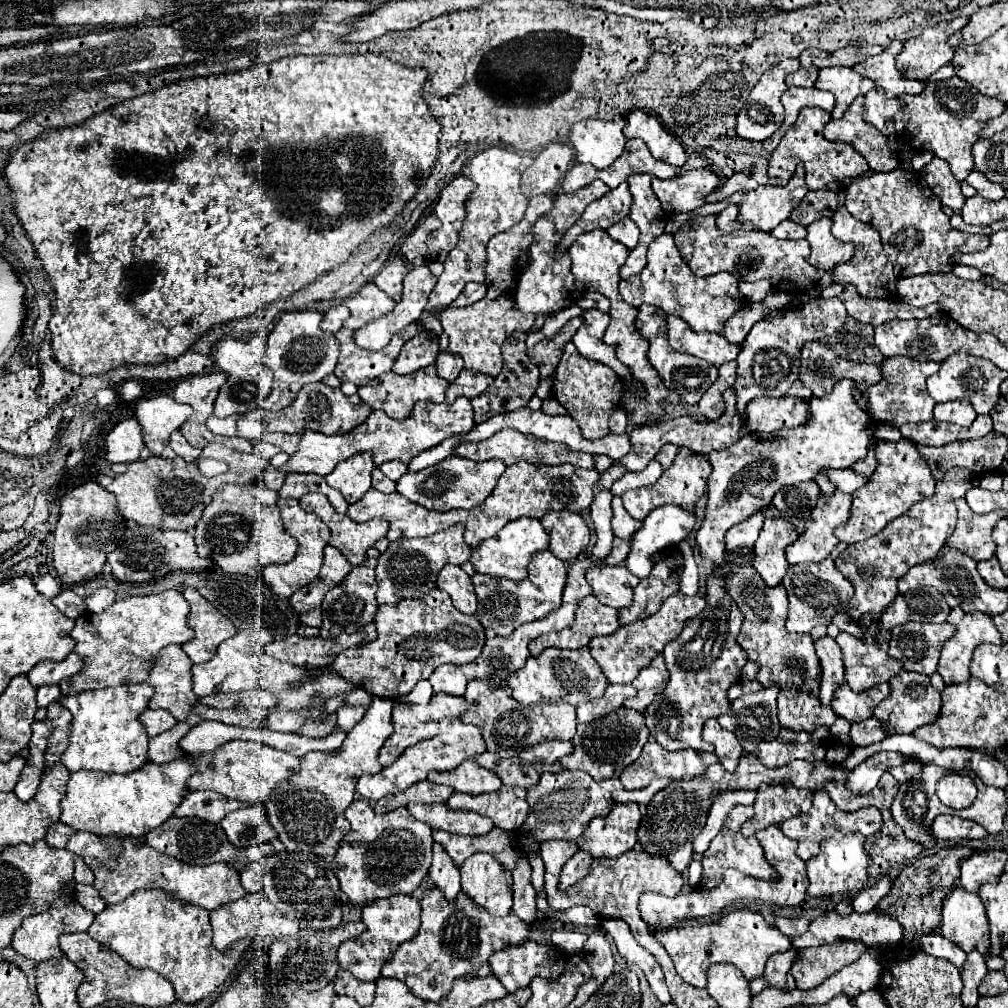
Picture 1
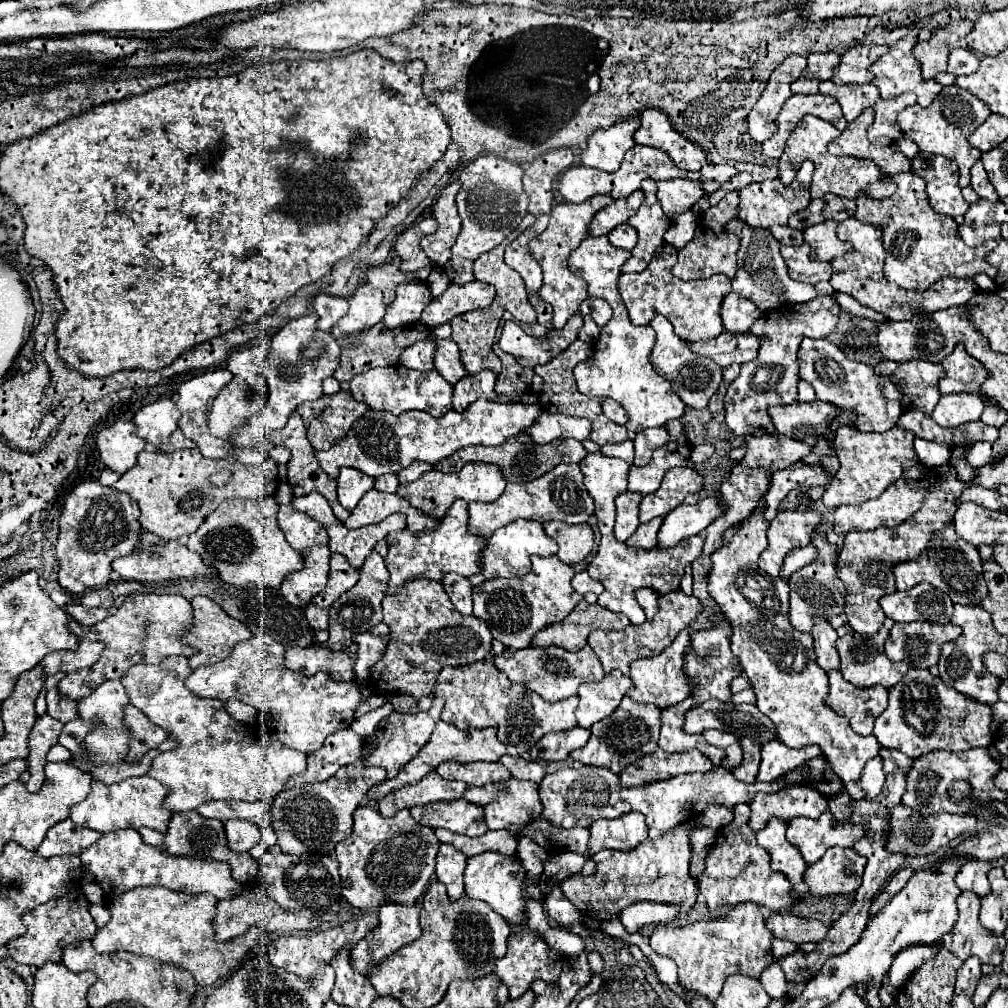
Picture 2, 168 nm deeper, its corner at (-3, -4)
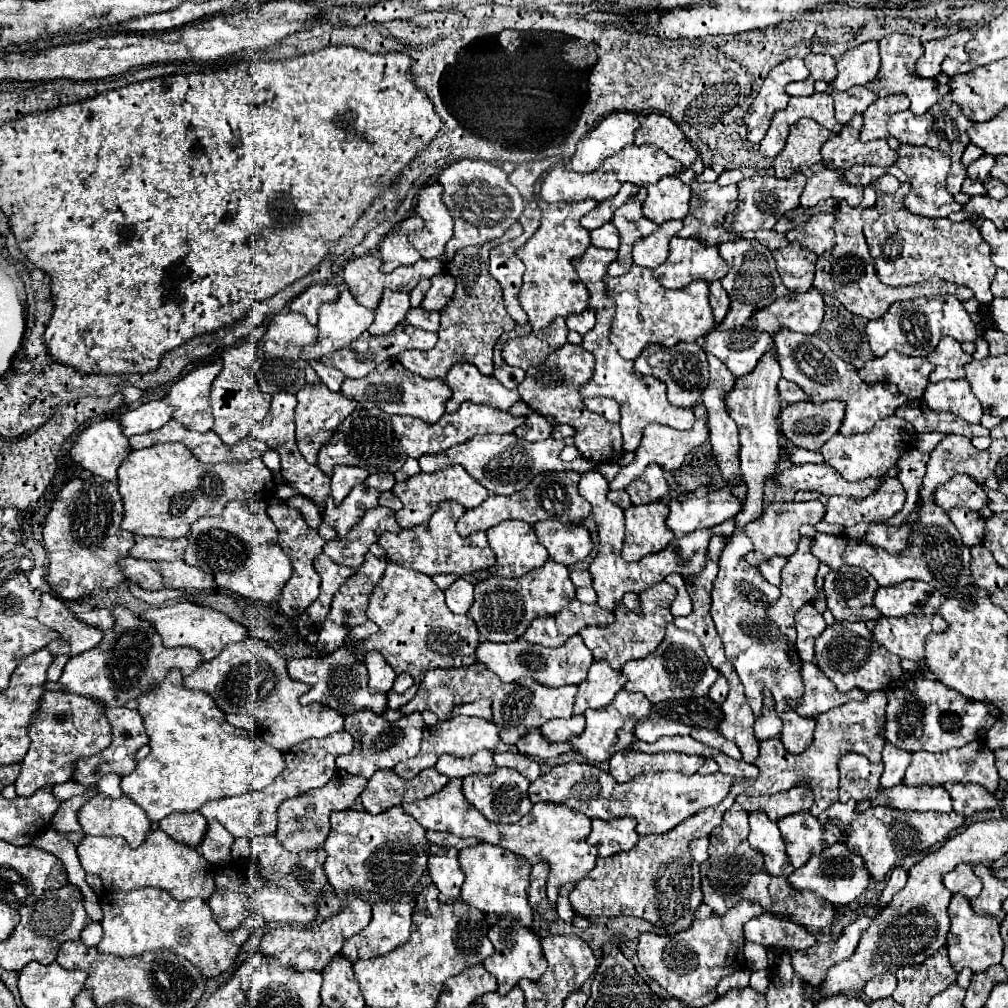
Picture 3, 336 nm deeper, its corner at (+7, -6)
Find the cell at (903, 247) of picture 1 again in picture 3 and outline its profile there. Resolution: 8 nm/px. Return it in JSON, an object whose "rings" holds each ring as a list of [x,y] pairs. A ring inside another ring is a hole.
{"rings":[[[906,182],[894,194],[886,196],[878,194],[876,206],[880,210],[880,218],[864,226],[864,238],[874,258],[878,278],[888,286],[904,286],[926,282],[932,276],[940,276],[944,280],[972,288],[980,304],[990,304],[994,298],[990,292],[990,284],[994,280],[996,266],[990,260],[990,246],[982,242],[978,226],[970,220],[964,222],[952,222],[950,218],[930,220],[910,214],[902,202],[908,190],[910,184]]]}

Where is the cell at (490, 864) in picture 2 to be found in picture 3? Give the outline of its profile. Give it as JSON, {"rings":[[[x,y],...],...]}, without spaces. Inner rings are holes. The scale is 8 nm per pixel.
{"rings":[[[478,844],[472,848],[460,850],[460,866],[466,874],[464,886],[462,886],[462,900],[468,906],[474,906],[482,910],[484,914],[510,914],[514,920],[518,920],[522,926],[532,926],[532,908],[528,904],[528,886],[530,886],[530,862],[526,858],[512,854],[510,850],[504,850],[500,846],[492,844]]]}

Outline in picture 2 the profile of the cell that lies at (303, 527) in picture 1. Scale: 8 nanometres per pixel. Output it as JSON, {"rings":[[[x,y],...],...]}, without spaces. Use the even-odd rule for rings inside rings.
{"rings":[[[280,484],[276,494],[274,494],[276,502],[280,504],[280,512],[278,512],[278,524],[284,532],[284,536],[290,536],[290,546],[294,550],[298,550],[304,558],[304,568],[298,572],[292,572],[284,578],[284,582],[280,584],[280,594],[292,604],[292,606],[306,606],[318,592],[324,590],[326,582],[328,582],[328,562],[330,562],[330,550],[328,550],[328,534],[324,532],[324,526],[320,526],[316,520],[312,520],[308,514],[298,512],[292,508],[292,490],[288,484]]]}

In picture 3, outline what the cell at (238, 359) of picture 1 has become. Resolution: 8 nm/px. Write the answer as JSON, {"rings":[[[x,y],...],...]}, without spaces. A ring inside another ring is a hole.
{"rings":[[[246,342],[238,346],[230,346],[222,352],[224,368],[218,374],[218,378],[212,382],[212,392],[210,392],[210,406],[214,412],[214,432],[222,438],[224,444],[236,444],[238,440],[246,438],[252,430],[254,424],[262,422],[264,414],[270,408],[270,396],[262,394],[262,388],[258,386],[258,380],[248,372],[248,368],[242,362],[252,362],[256,346]]]}

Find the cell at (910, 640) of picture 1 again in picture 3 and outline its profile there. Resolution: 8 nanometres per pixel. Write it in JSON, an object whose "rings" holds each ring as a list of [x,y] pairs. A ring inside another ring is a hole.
{"rings":[[[908,614],[900,618],[886,618],[882,616],[876,620],[874,626],[874,638],[878,644],[882,644],[888,652],[910,658],[914,662],[920,662],[924,658],[924,646],[928,632],[944,632],[946,622],[938,614],[926,616],[926,614]]]}

